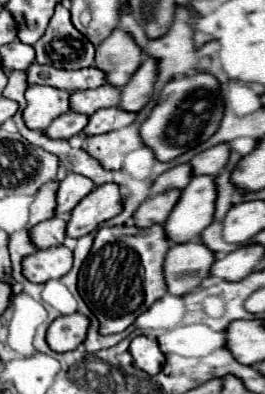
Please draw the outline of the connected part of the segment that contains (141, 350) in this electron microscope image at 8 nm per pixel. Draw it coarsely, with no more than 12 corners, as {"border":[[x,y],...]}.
{"border":[[138,335],[130,353],[142,371],[160,373],[166,361],[158,341]]}

